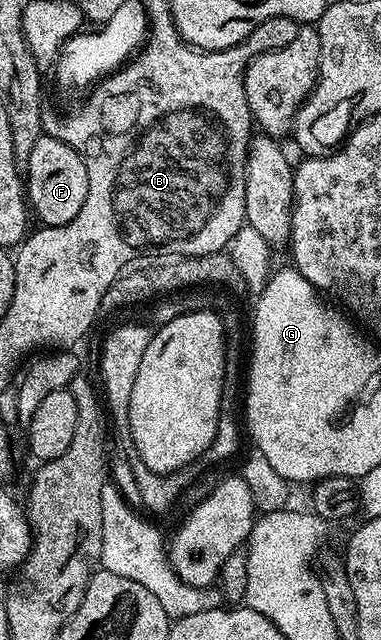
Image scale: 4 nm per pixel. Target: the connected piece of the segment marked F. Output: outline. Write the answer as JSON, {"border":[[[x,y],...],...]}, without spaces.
{"border":[[[39,137],[25,162],[25,197],[30,212],[36,213],[44,226],[64,225],[81,211],[85,195],[89,195],[89,171],[85,171],[81,155],[61,139]]]}

